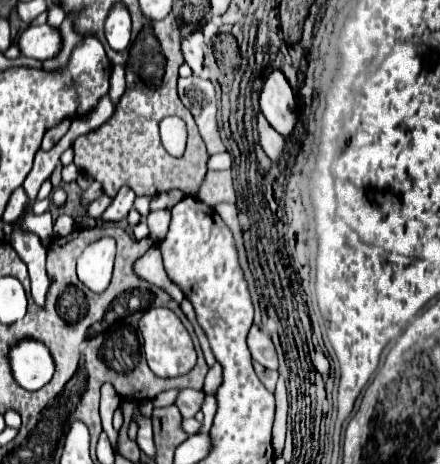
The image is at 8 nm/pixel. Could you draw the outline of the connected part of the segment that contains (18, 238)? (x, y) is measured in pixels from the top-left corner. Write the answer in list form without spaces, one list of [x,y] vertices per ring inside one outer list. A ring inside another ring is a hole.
[[[16,229],[10,237],[10,245],[20,255],[20,259],[28,265],[30,281],[32,281],[32,299],[44,307],[46,293],[50,289],[50,279],[46,275],[46,249],[38,243],[36,233]]]

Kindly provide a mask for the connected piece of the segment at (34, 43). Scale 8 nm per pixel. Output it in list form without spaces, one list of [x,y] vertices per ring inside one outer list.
[[[38,25],[38,27],[28,27],[20,39],[18,47],[24,57],[32,59],[48,59],[54,57],[56,51],[60,51],[62,39],[58,35],[58,29],[52,29],[48,25]]]

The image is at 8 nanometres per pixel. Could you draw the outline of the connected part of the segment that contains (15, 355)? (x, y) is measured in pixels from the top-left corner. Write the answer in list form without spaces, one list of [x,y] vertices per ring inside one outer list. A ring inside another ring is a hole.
[[[24,339],[10,349],[10,367],[18,385],[28,391],[44,387],[54,375],[50,351],[34,339]]]

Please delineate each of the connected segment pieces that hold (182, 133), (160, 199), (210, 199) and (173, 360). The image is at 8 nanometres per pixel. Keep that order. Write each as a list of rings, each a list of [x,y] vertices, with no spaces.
[[[166,117],[166,119],[160,121],[160,125],[166,125],[162,133],[160,133],[164,149],[170,155],[180,157],[184,153],[184,147],[186,147],[186,127],[184,127],[184,121],[178,119],[178,117]]]
[[[170,189],[170,191],[164,191],[160,195],[156,195],[150,203],[150,211],[158,211],[158,209],[168,209],[168,207],[174,207],[174,203],[178,203],[180,199],[184,197],[182,191],[178,189]]]
[[[208,171],[208,177],[202,181],[202,189],[198,193],[198,201],[213,209],[222,202],[235,203],[236,198],[230,171]]]
[[[146,309],[138,321],[138,331],[142,335],[142,351],[146,355],[146,361],[158,377],[178,377],[196,365],[192,339],[182,321],[170,309]]]

